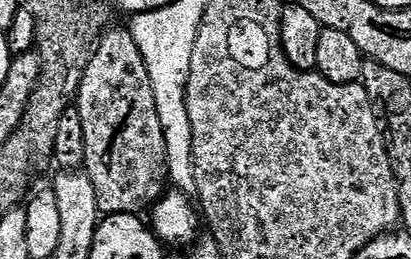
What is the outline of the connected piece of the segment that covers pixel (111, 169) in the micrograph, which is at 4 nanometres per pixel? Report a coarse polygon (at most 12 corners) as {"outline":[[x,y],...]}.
{"outline":[[107,30],[76,106],[103,216],[168,190],[148,65]]}

